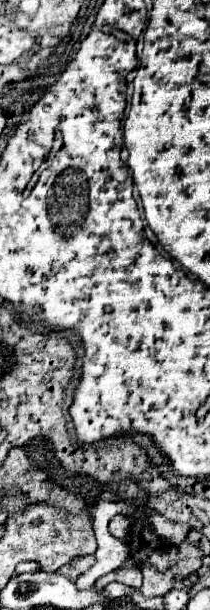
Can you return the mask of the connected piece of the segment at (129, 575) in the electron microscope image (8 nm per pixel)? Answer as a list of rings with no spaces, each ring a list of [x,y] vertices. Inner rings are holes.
[[[115,569],[115,571],[107,573],[107,575],[103,575],[95,583],[95,587],[99,587],[100,591],[111,581],[119,581],[119,583],[125,583],[129,587],[137,587],[139,589],[141,587],[141,569]]]

